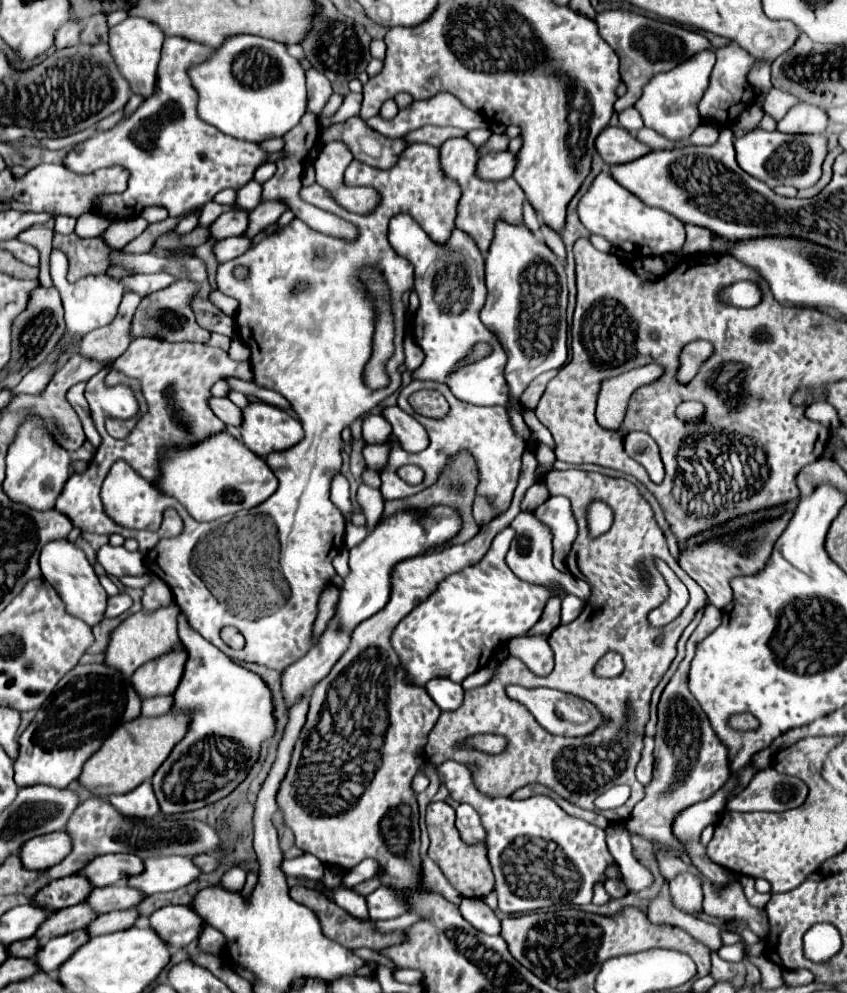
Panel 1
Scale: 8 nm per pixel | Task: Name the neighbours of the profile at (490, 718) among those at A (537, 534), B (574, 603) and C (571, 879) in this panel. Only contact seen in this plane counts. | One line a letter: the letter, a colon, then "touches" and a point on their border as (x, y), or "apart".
A: touches (590, 589)
B: touches (576, 618)
C: touches (483, 793)

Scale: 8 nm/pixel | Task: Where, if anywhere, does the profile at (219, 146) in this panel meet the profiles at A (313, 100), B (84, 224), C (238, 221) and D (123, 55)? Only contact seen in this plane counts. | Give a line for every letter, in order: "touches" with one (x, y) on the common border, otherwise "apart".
A: apart
B: touches (103, 215)
C: apart
D: touches (157, 69)

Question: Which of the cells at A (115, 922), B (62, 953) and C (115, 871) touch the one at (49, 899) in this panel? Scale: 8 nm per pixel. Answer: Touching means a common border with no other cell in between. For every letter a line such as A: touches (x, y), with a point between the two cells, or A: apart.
A: apart
B: apart
C: touches (89, 879)

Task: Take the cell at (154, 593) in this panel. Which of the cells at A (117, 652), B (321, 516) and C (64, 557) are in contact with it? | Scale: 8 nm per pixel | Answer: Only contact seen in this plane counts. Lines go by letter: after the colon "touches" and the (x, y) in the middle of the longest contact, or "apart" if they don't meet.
A: touches (158, 607)
B: touches (165, 582)
C: apart

